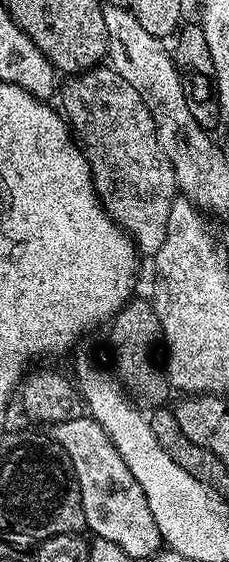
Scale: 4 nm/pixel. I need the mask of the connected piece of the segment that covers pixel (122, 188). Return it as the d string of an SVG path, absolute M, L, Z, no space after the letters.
M104 64L82 74L73 74L65 82L68 83L65 86L63 83L58 90L58 99L64 105L62 114L92 166L92 182L96 185L96 193L104 209L121 230L127 232L141 255L154 256L166 240L170 208L174 208L178 187L172 162L160 146L160 135L142 96L138 96L136 89L126 84L116 70Z

